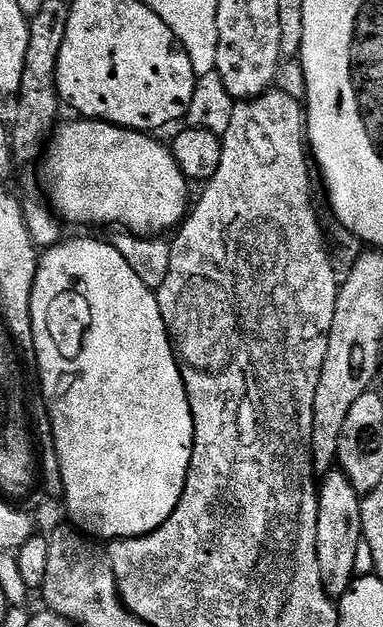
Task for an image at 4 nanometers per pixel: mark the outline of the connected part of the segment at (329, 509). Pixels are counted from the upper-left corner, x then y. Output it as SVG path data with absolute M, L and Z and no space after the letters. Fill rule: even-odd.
M334 468L321 479L318 492L318 523L316 524L316 552L320 566L320 580L329 598L341 600L356 577L358 550L363 549L362 504L360 495L352 488L341 470Z

